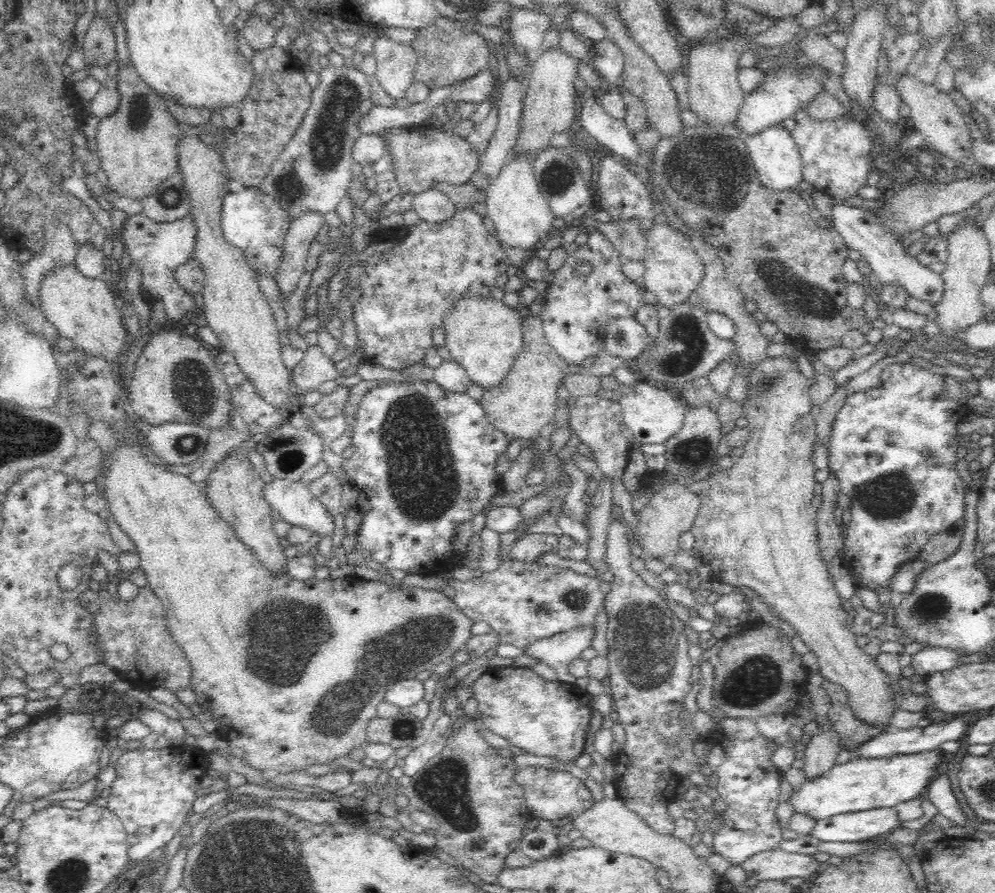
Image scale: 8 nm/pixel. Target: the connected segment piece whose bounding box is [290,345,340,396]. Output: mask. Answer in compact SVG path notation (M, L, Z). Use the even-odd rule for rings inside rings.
M318 345L310 346L300 364L290 371L292 384L296 384L294 392L304 396L310 390L319 390L323 383L334 381L340 375L335 363L336 358L324 353Z

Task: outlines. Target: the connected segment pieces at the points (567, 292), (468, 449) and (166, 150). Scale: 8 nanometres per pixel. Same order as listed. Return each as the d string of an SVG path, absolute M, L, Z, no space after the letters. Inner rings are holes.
M592 229L588 232L588 242L568 256L562 268L552 273L540 315L548 345L569 365L581 365L586 358L600 356L607 346L606 324L614 318L634 317L644 302L643 284L637 284L623 274L624 261L606 236ZM583 263L590 265L590 272L579 276L575 269Z
M416 380L411 383L389 382L386 386L370 389L363 396L355 414L357 417L352 426L353 437L350 446L345 448L340 455L341 464L348 476L349 483L358 491L356 508L362 512L362 521L356 534L353 552L360 554L364 560L378 562L386 569L404 570L406 574L439 573L450 569L452 564L457 564L457 554L453 552L455 530L464 522L471 522L478 512L490 504L502 487L502 476L496 471L496 462L504 452L507 452L506 435L496 430L488 422L487 414L483 411L481 403L472 398L469 393L446 391L433 380Z
M131 63L129 67L128 65L119 65L116 89L120 95L120 108L112 116L100 119L95 134L96 153L99 157L99 164L106 173L109 189L122 197L141 201L151 196L164 180L172 178L176 172L179 172L177 144L182 136L182 131L166 103L138 76Z

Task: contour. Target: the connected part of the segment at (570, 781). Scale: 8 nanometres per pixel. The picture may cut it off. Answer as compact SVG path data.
M519 770L514 773L514 782L523 788L524 800L533 817L561 824L576 819L582 812L594 806L594 796L582 783L582 780L574 777L566 770Z

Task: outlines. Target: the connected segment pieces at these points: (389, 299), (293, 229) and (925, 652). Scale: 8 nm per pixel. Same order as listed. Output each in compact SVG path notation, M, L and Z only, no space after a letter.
M472 208L456 209L454 217L443 224L428 224L424 220L410 228L402 227L377 230L376 238L381 244L390 242L393 247L383 255L367 259L365 270L356 284L363 291L362 298L352 307L363 359L368 364L379 364L388 370L403 371L424 360L428 349L433 347L432 333L443 326L443 318L455 300L468 295L490 295L490 288L496 285L496 278L510 266L504 248L484 225L483 218Z
M304 212L300 218L293 219L285 239L283 262L276 280L284 302L305 273L307 254L324 222L325 216L318 212Z
M926 647L912 656L912 666L909 672L923 678L933 672L946 672L952 668L964 665L964 654L944 647Z

